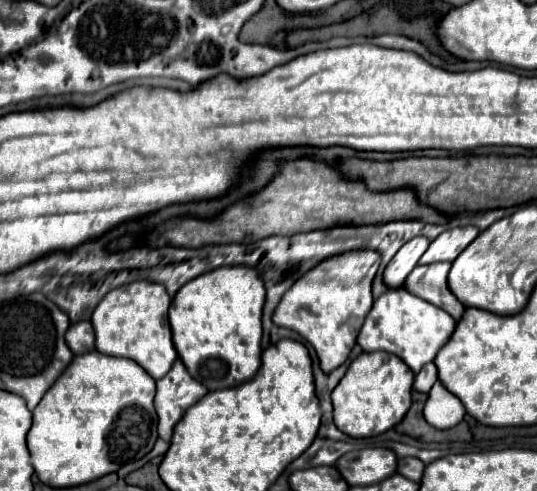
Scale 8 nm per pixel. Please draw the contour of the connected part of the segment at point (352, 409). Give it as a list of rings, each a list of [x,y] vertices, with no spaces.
[[[365,352],[355,358],[337,388],[333,390],[333,418],[341,432],[353,438],[369,438],[397,426],[411,406],[411,388],[415,374],[389,352]]]

